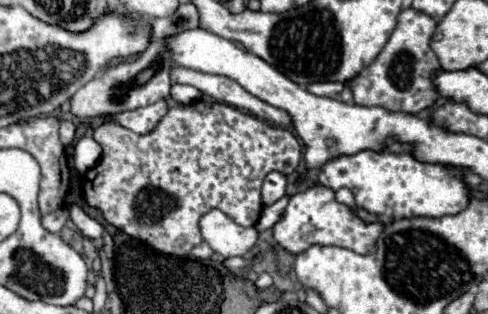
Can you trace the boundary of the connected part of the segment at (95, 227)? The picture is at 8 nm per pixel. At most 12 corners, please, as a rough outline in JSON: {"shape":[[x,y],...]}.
{"shape":[[78,204],[70,206],[76,228],[92,240],[100,240],[104,228]]}

